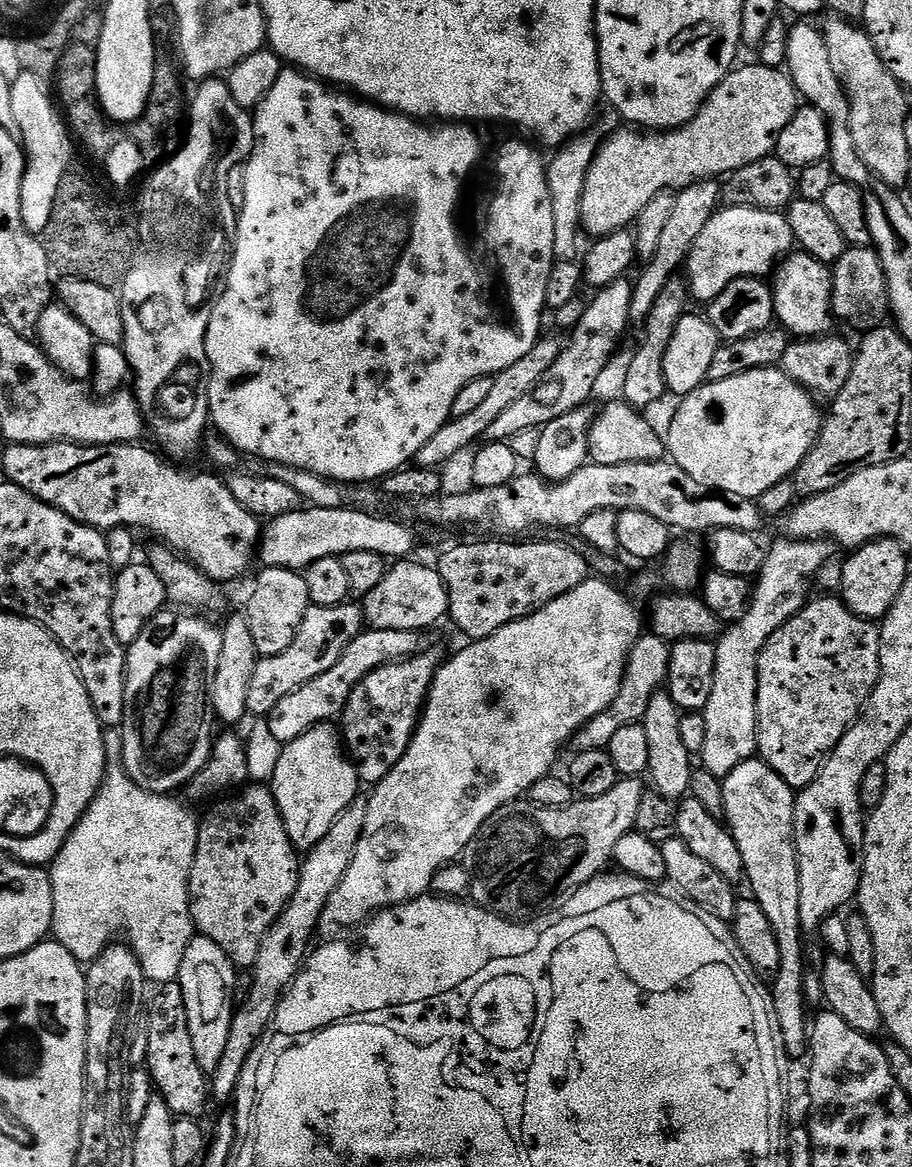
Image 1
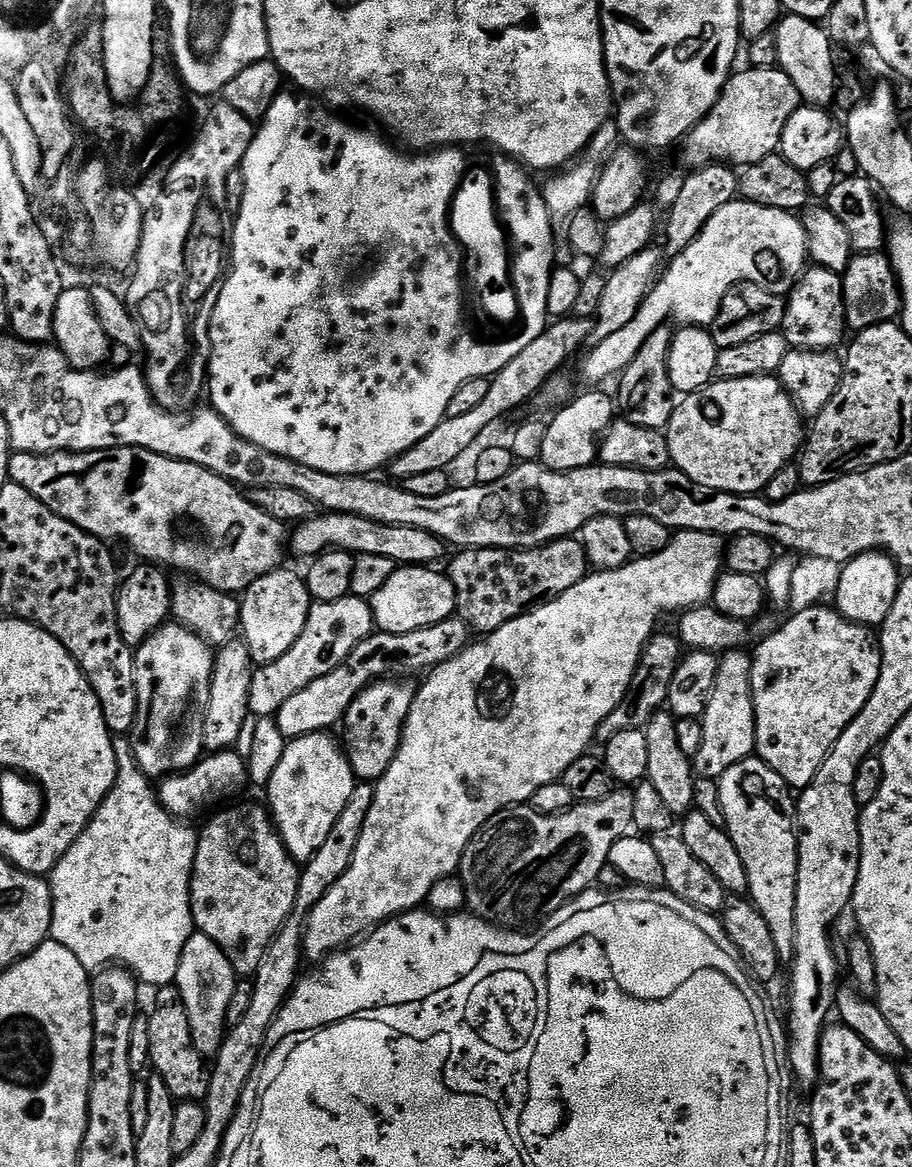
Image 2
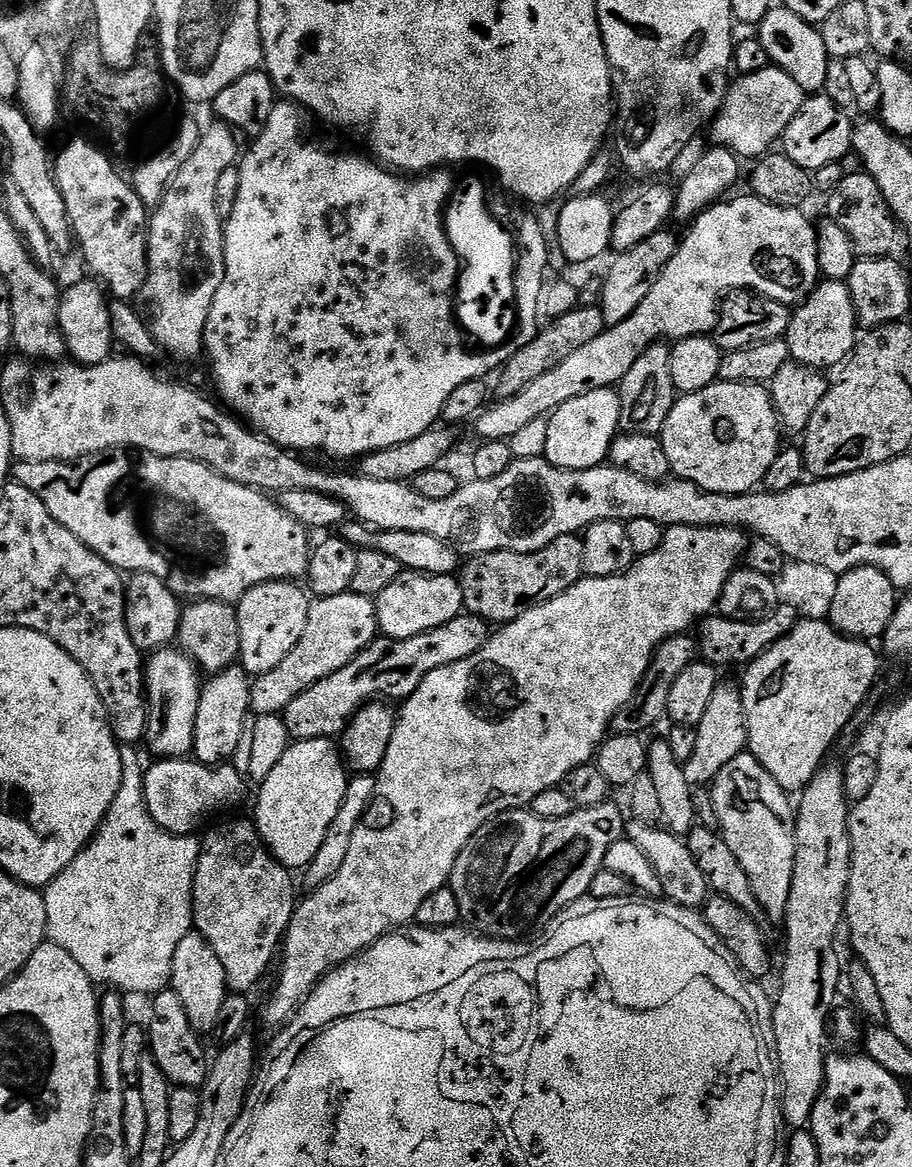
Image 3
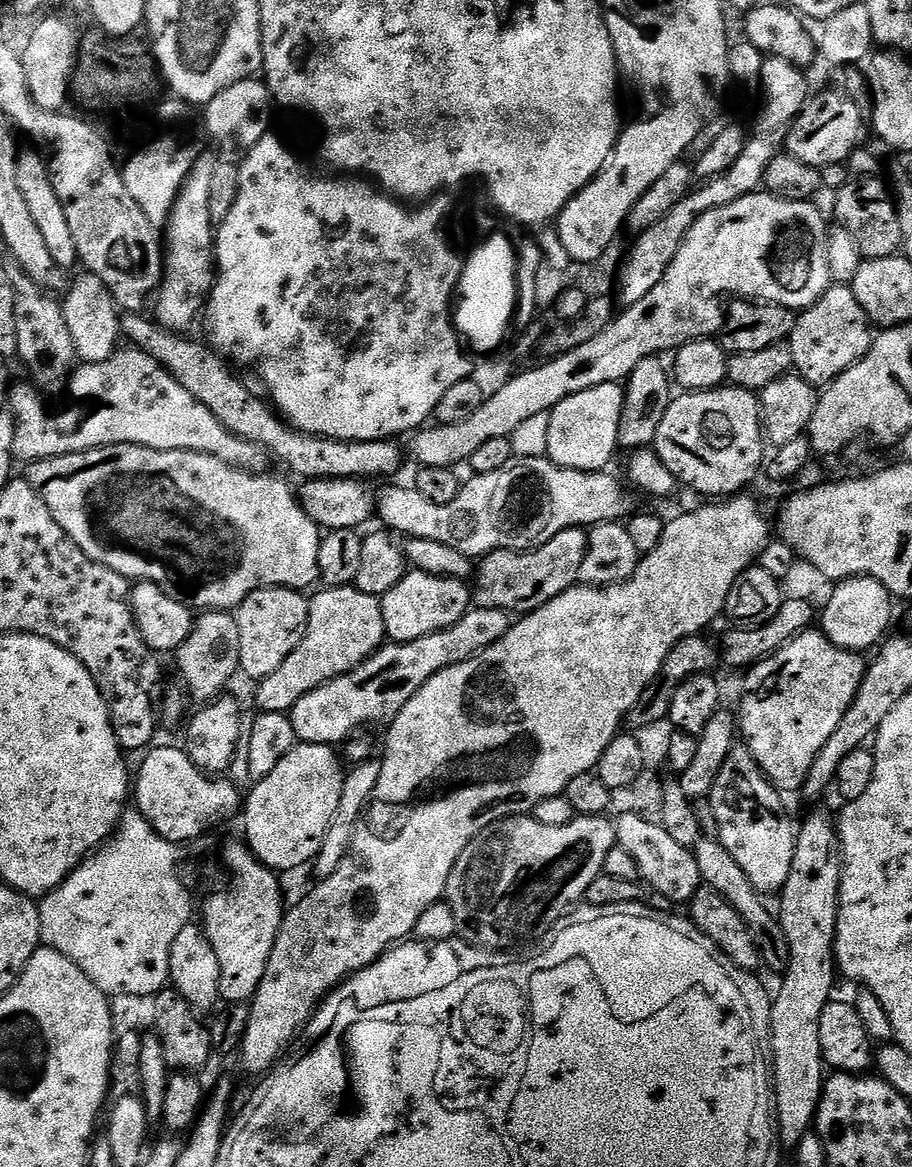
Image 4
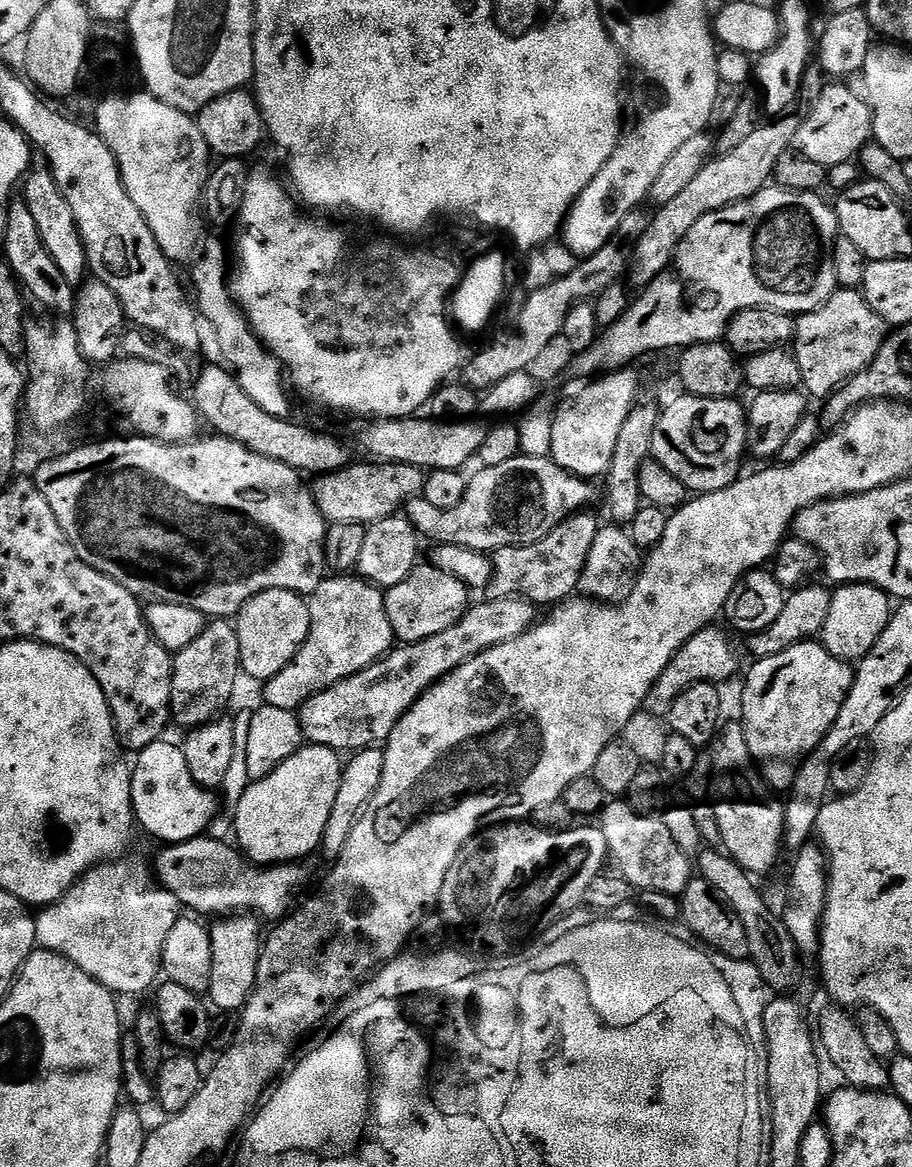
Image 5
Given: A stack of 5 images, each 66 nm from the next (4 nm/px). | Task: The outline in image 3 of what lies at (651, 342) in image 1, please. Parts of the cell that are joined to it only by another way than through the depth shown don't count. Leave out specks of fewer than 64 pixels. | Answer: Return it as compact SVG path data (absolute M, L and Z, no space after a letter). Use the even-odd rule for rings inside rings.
M657 342L647 350L626 370L618 385L620 393L620 432L634 434L650 434L659 436L666 426L666 418L670 418L670 410L675 406L678 393L674 386L674 378L670 378L671 347L667 343Z

